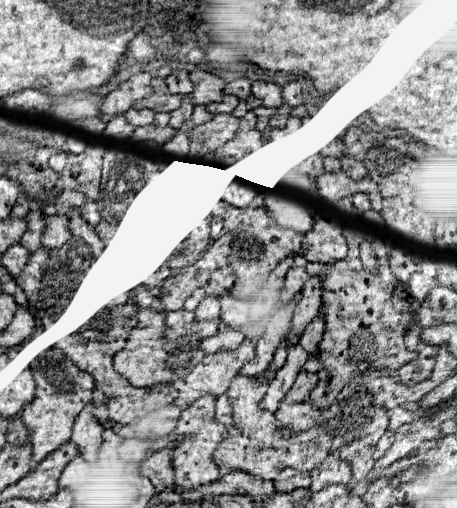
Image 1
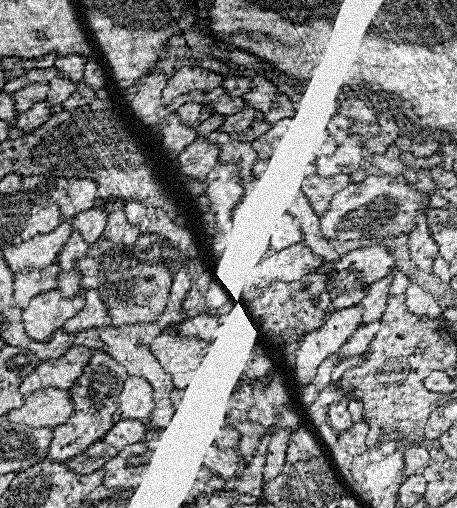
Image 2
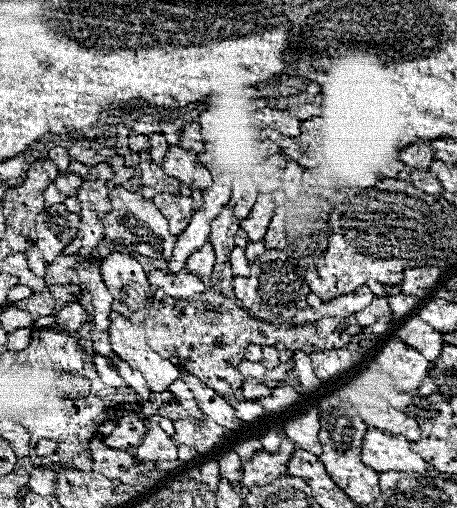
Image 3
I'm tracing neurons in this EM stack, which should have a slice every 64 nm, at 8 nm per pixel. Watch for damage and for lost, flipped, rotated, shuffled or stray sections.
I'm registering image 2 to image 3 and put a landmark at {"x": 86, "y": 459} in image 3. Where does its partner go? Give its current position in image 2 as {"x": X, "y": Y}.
{"x": 374, "y": 442}

